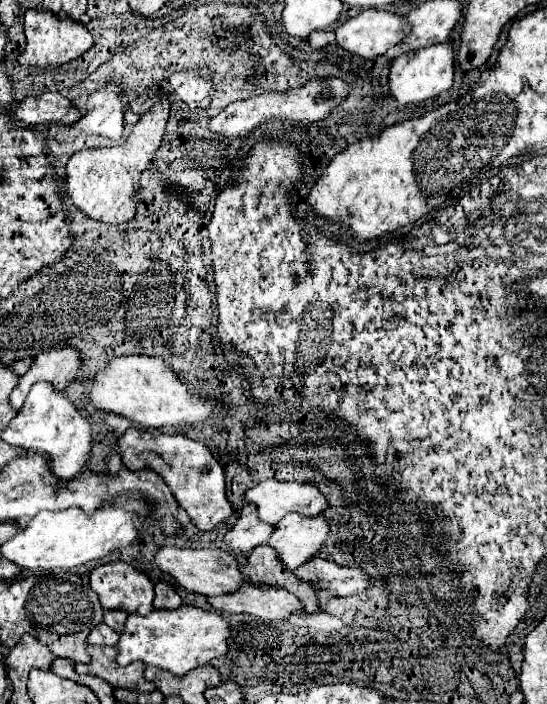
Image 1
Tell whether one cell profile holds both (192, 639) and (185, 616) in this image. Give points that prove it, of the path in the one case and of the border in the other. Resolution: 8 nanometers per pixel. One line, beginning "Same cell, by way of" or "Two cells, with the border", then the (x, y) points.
Same cell, by way of (188, 628)

